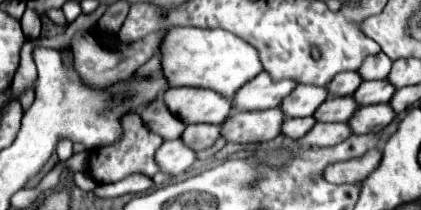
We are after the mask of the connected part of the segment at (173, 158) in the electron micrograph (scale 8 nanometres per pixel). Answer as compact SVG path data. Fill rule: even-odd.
M180 138L168 140L158 148L156 162L160 164L162 172L180 176L182 172L186 172L196 162L196 152L190 146L186 146Z

